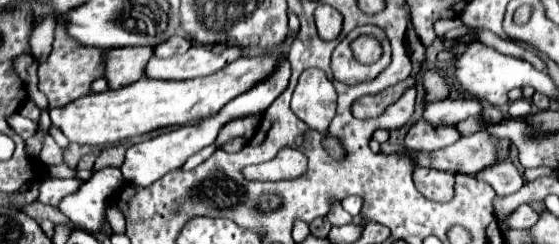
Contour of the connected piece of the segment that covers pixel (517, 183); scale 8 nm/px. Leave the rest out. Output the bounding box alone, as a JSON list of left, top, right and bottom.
[475,139,525,197]

